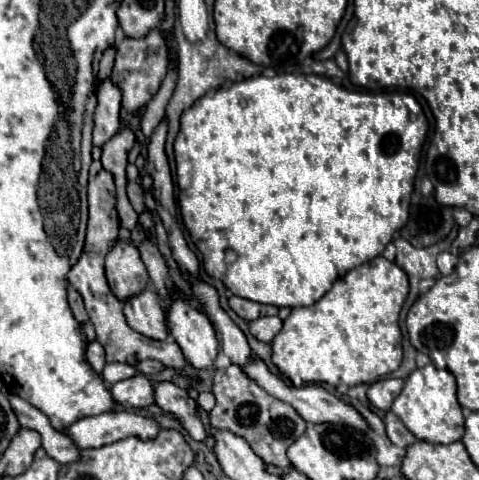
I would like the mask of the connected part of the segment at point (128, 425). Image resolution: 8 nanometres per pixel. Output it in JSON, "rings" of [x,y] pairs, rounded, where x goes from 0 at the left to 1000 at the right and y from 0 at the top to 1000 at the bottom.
{"rings":[[[228,856],[203,869],[177,869],[152,881],[136,902],[157,919],[165,935],[215,931],[265,910],[290,910],[294,919],[324,915],[336,885],[307,865],[269,856]]]}

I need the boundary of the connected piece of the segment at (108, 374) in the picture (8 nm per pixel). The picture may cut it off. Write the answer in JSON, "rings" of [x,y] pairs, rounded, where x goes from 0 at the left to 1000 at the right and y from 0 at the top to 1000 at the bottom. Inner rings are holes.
{"rings":[[[223,756],[215,769],[215,790],[228,802],[269,790],[269,785],[282,785],[282,781],[290,781],[290,769],[282,760],[265,760],[265,756]]]}

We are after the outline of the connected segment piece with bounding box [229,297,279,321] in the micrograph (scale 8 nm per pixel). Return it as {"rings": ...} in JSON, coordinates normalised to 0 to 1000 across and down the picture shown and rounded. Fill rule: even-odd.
{"rings":[[[482,619],[478,640],[511,669],[528,669],[528,665],[549,660],[549,656],[578,656],[578,648],[582,648],[574,635],[549,635],[549,631],[516,627],[507,619]]]}

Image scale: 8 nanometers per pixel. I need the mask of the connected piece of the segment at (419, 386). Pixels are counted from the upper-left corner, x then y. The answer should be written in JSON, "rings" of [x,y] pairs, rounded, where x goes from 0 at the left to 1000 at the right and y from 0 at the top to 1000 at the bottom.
{"rings":[[[904,756],[883,769],[866,769],[846,790],[837,819],[825,827],[816,856],[841,877],[841,885],[871,910],[896,923],[946,923],[967,910],[967,860],[954,840],[950,785],[933,769],[912,769]]]}

